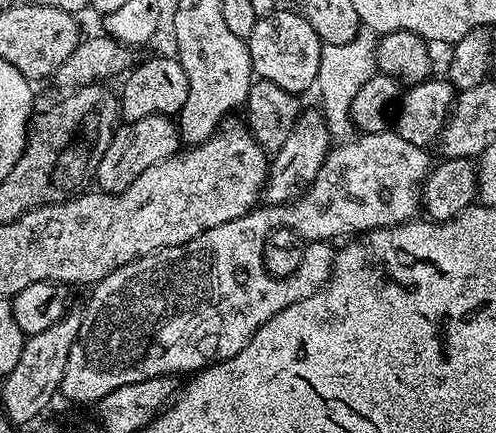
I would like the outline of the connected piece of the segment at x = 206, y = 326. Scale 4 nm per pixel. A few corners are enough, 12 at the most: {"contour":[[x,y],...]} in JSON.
{"contour":[[393,130],[331,147],[259,205],[93,285],[61,395],[227,360],[316,294],[335,245],[270,276],[271,233],[405,224],[429,151]]}

